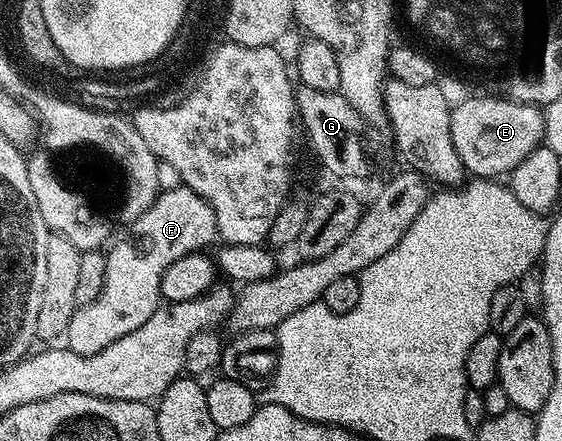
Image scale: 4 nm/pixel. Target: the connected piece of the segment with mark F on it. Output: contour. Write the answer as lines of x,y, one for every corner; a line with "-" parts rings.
181,184
175,189
164,189
159,192
158,197
134,221
129,222
126,237
122,237
118,242
115,240
109,246
110,254
106,257
106,270
102,273
102,290
95,295
94,301
79,304
77,311
72,315
72,323
68,323
64,341
76,355
96,355
98,351
104,351
108,343
116,343
116,339
124,339
128,331
136,331
136,327
141,327
163,304
162,280
164,271
189,253
197,253
205,250
205,245
210,245
213,241
219,240
218,224
216,215
212,211
210,202
206,201
196,191
192,191
187,185

